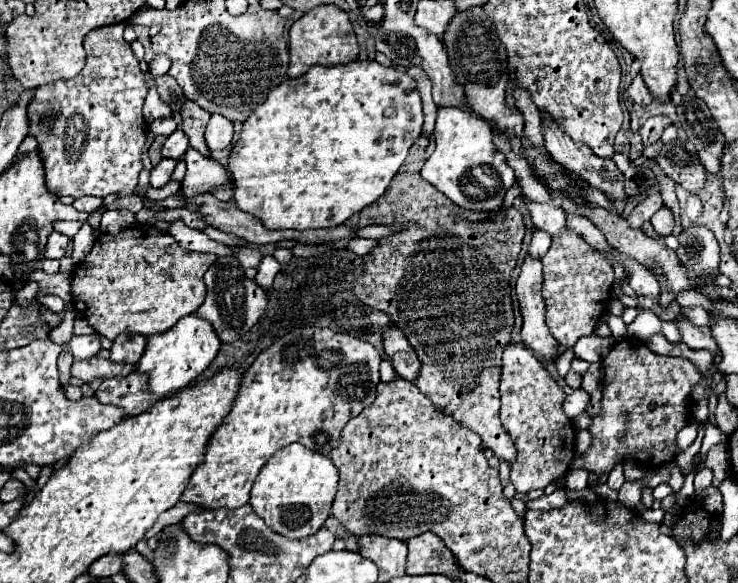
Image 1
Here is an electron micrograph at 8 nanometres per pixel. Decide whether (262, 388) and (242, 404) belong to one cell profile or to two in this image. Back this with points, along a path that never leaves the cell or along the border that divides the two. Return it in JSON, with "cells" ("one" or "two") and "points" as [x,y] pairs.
{"cells":"one","points":[[252,394]]}

